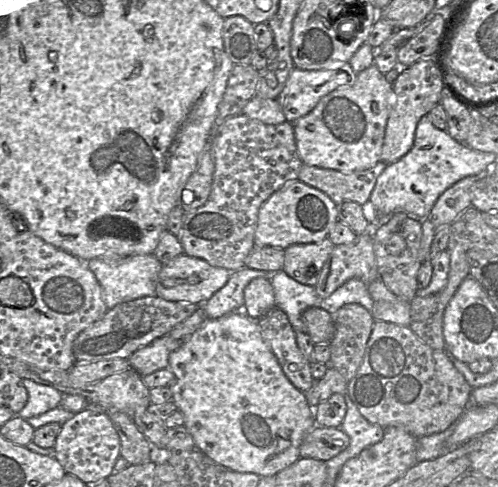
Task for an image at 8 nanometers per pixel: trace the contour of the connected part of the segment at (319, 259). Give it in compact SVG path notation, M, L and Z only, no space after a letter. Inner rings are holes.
M328 238L318 243L291 245L284 249L282 270L297 282L314 287L334 247Z

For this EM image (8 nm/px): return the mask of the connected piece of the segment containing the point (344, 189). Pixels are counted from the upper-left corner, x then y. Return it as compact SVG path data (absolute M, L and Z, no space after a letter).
M303 164L297 180L322 191L336 205L355 202L366 206L376 184L377 172L378 170L361 170L343 173Z

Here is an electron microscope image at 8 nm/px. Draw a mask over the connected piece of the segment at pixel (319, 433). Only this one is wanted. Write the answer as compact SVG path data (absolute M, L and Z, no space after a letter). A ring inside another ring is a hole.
M315 425L304 436L300 445L302 458L327 461L349 445L349 437L339 427Z

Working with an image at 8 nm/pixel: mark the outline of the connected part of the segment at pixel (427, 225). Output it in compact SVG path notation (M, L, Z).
M468 176L449 187L436 201L430 213L422 220L420 259L429 259L432 241L438 229L452 224L471 207L472 187L479 176Z

